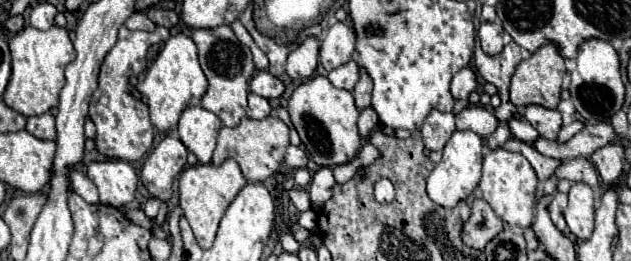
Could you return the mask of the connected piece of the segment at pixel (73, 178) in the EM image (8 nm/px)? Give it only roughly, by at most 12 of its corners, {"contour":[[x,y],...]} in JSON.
{"contour":[[71,169],[69,187],[87,203],[99,201],[95,183]]}

